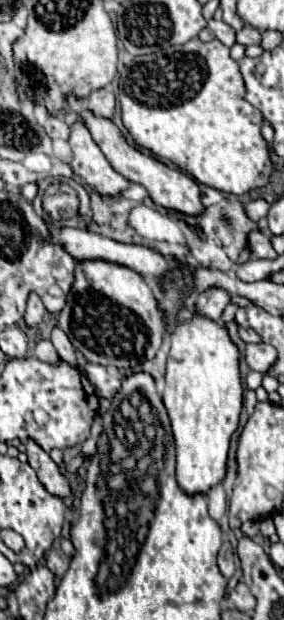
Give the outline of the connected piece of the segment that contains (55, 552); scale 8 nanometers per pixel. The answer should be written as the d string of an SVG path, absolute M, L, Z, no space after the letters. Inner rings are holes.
M53 547L47 551L47 567L53 575L63 577L65 571L69 569L69 557L59 547Z

